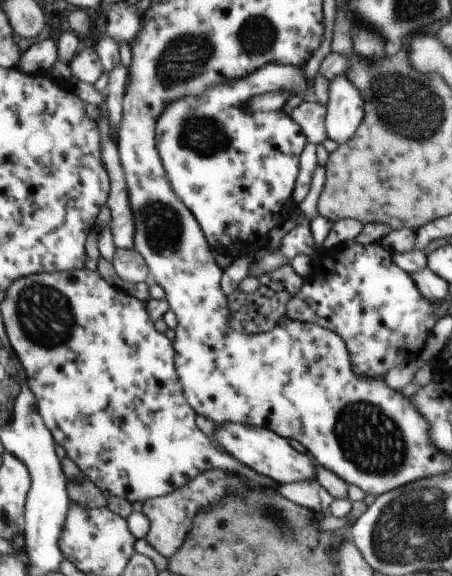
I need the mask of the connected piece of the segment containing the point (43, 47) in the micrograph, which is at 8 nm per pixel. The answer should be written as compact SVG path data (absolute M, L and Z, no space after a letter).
M51 37L33 44L22 57L20 70L26 74L49 72L60 60L59 46Z

